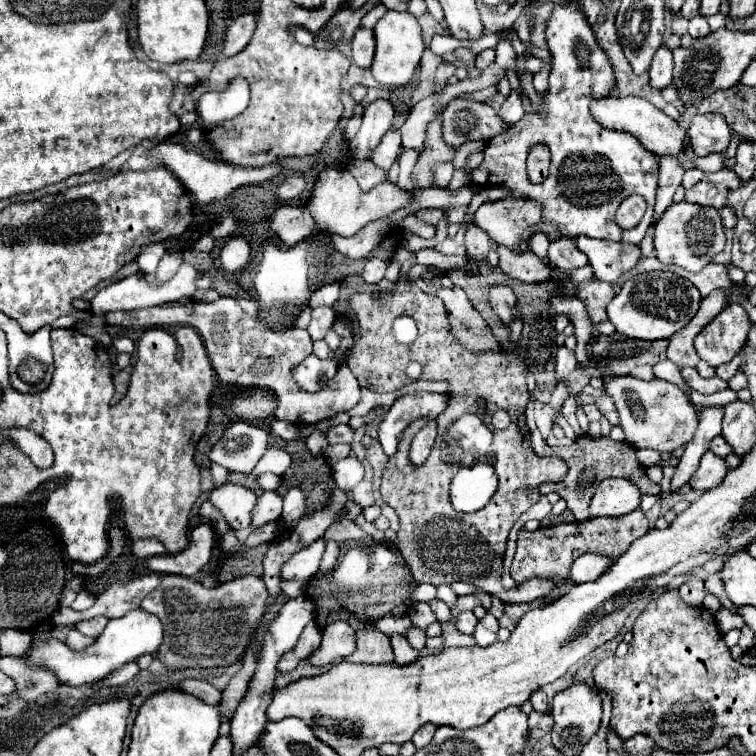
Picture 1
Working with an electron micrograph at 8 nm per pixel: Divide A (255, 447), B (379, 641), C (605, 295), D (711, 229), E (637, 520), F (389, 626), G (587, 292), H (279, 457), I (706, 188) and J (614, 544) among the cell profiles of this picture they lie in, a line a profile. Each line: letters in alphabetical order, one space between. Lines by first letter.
A
B
C G
D
E J
F
H
I

